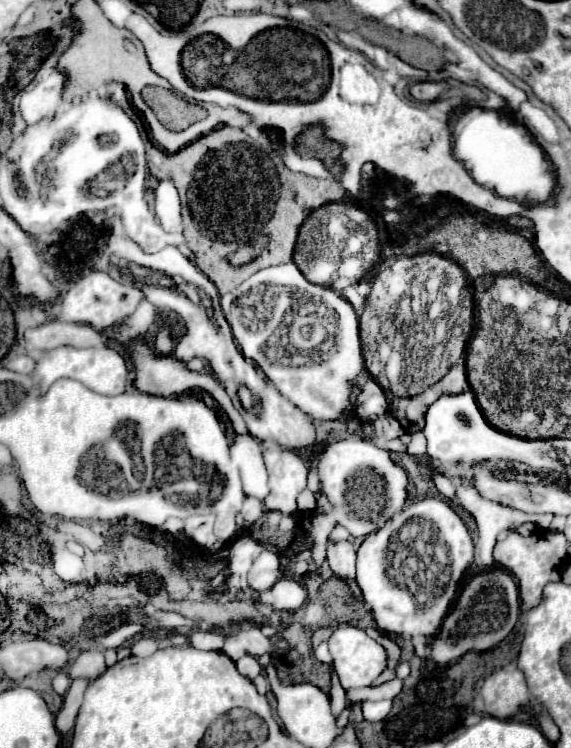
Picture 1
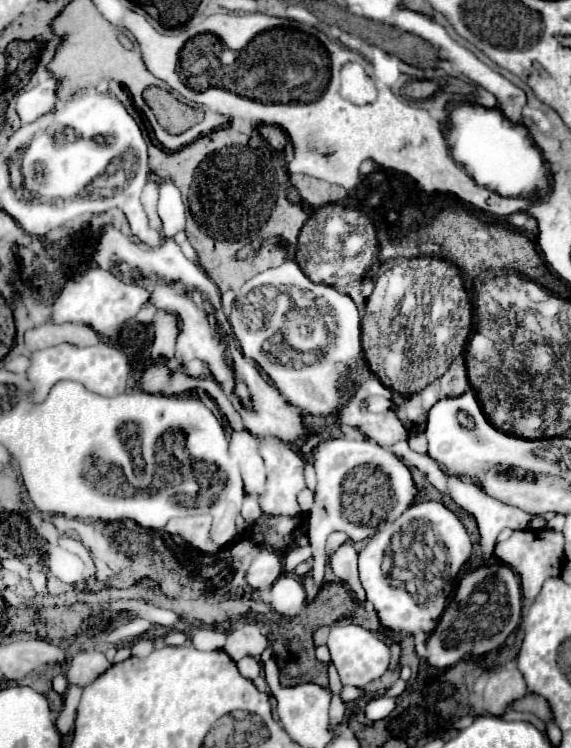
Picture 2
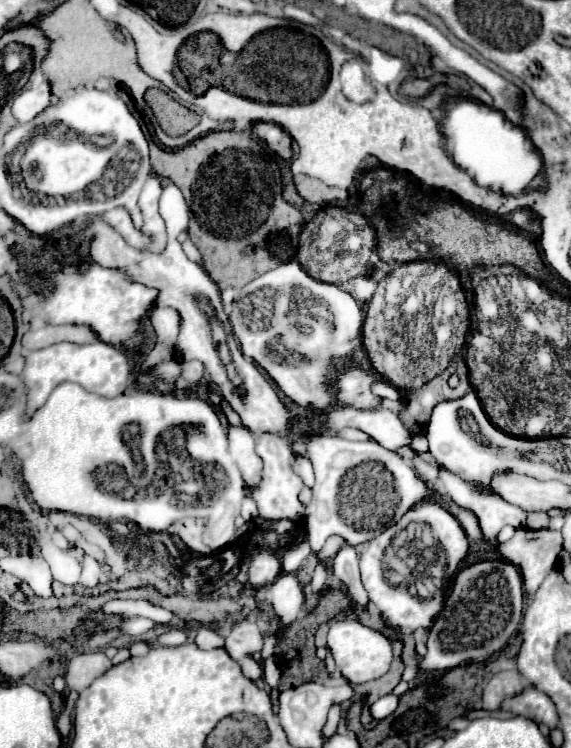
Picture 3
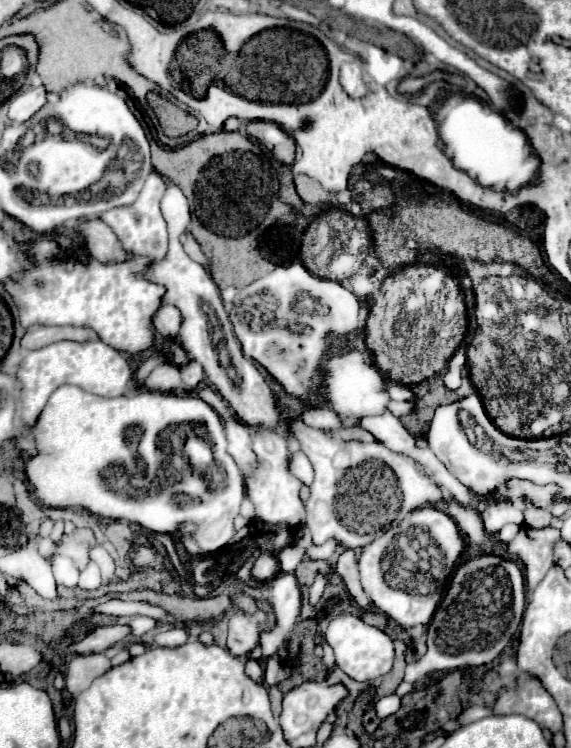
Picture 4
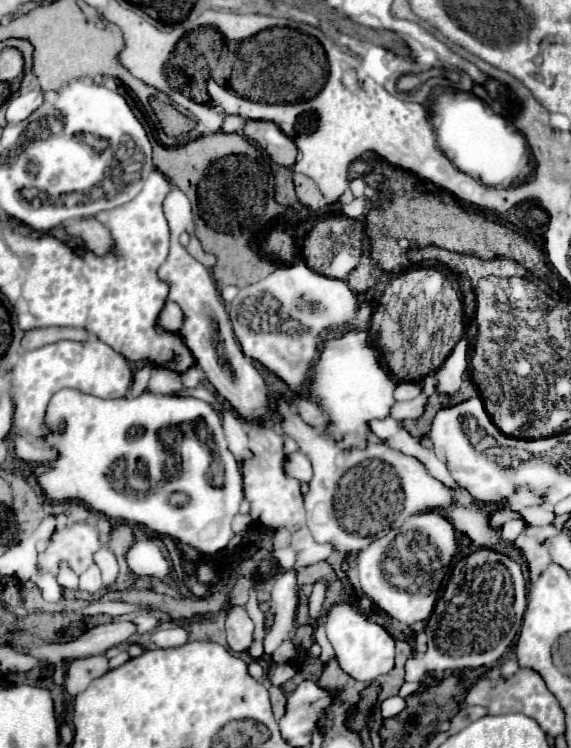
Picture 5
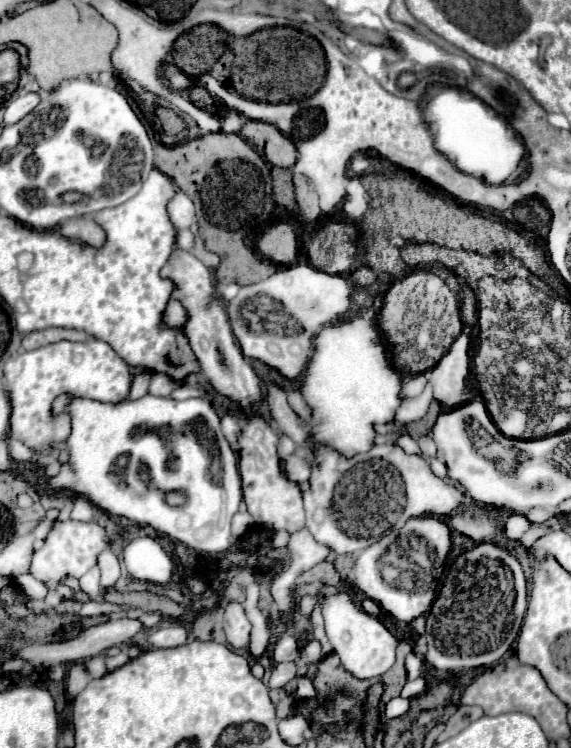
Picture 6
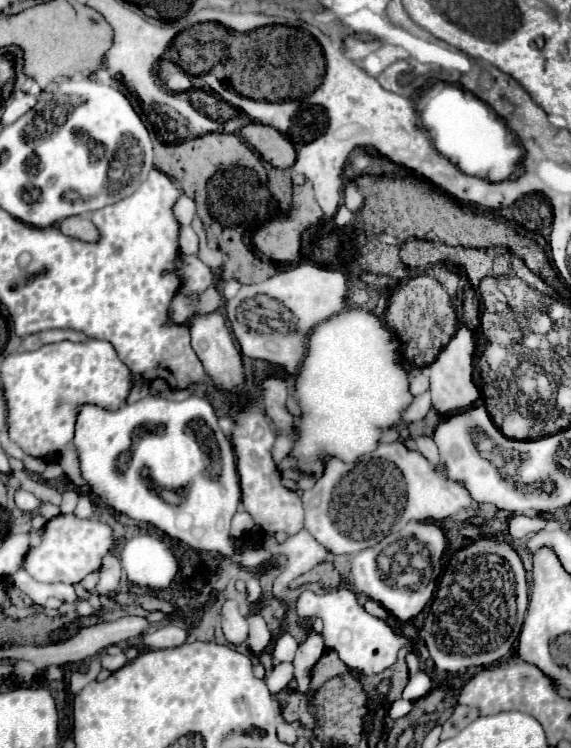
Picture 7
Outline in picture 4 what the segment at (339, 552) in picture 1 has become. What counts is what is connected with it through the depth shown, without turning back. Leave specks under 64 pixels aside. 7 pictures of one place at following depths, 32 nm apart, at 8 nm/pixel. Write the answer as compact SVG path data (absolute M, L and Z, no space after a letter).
M344 550L344 552L340 554L336 574L342 576L342 580L344 580L346 586L348 586L350 596L358 602L358 606L364 608L364 610L368 610L368 608L370 608L370 598L366 596L366 592L364 592L362 586L360 586L360 578L358 578L358 562L356 562L356 556L354 556L352 550Z

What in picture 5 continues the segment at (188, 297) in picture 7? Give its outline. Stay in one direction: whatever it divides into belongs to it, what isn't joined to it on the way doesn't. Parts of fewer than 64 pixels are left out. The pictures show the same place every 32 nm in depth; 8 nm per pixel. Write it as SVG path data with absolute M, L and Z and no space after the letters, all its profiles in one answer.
M166 302L164 310L162 310L162 318L158 318L158 324L162 326L162 330L170 330L170 332L178 332L184 324L184 312L176 302Z

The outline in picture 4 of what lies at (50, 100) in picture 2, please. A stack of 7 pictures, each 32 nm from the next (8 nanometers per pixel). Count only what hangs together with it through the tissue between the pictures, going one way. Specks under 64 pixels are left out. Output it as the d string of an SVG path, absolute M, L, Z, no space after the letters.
M36 86L24 92L18 92L12 102L10 102L10 110L8 110L8 118L12 122L26 122L32 118L34 112L38 112L42 106L46 104L46 90L44 86Z

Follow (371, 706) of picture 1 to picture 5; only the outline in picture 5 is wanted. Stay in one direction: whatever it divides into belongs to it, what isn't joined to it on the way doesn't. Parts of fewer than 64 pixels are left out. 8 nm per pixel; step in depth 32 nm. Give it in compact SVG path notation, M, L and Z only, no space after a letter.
M394 696L394 698L388 698L388 700L382 702L380 714L382 714L384 718L392 718L392 716L398 716L404 708L406 708L406 700L400 698L400 696Z

